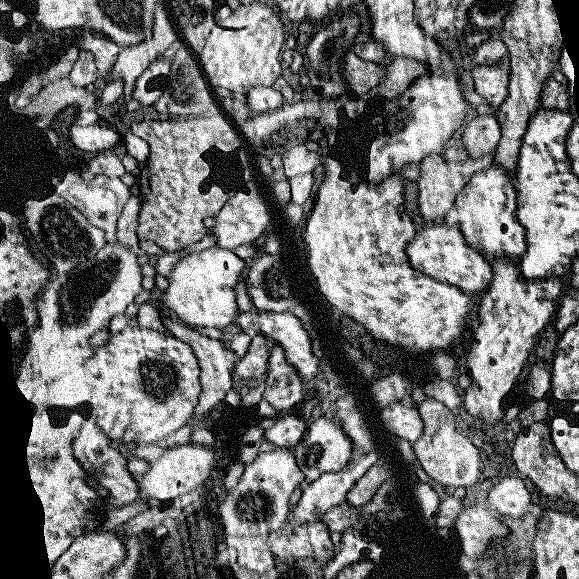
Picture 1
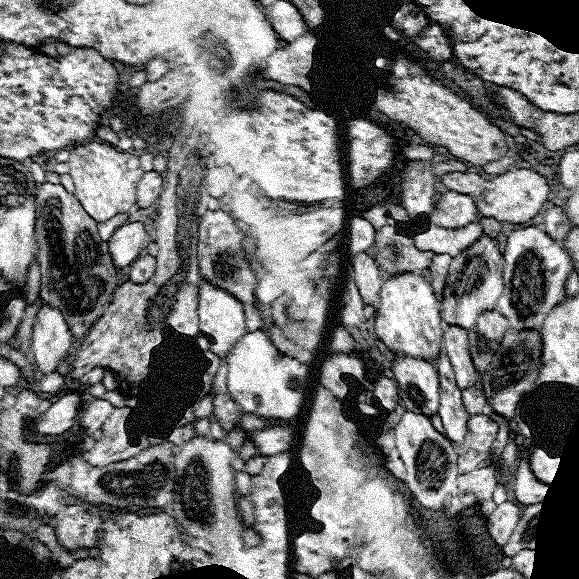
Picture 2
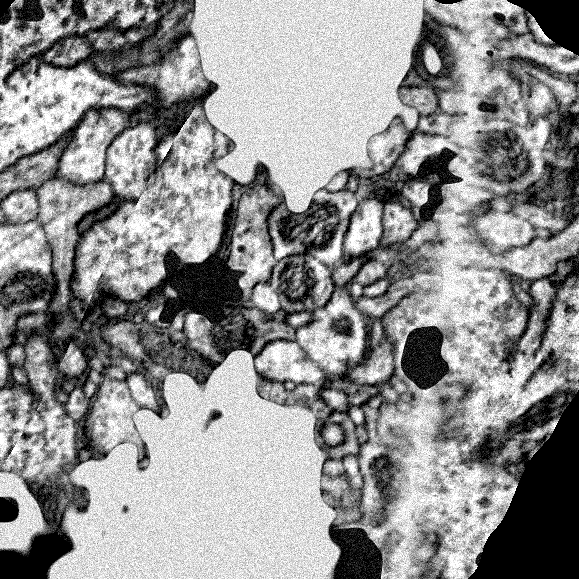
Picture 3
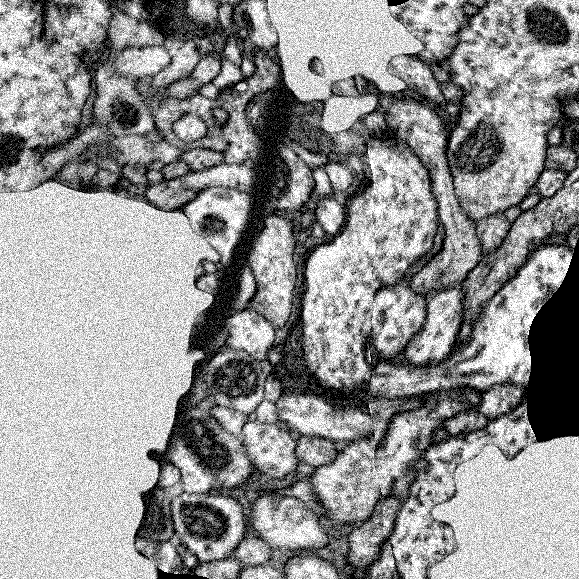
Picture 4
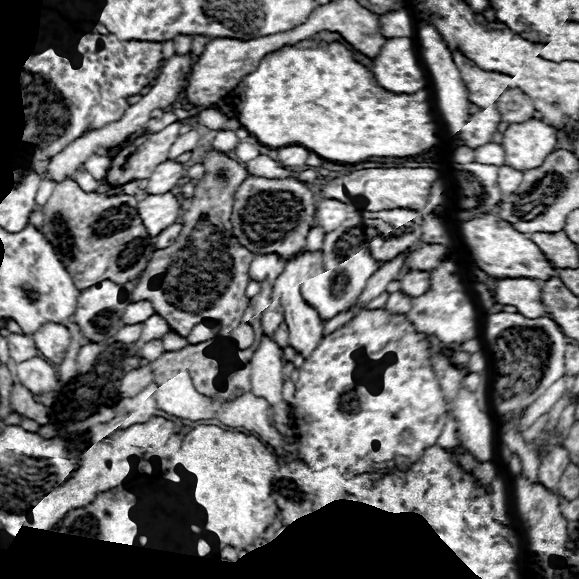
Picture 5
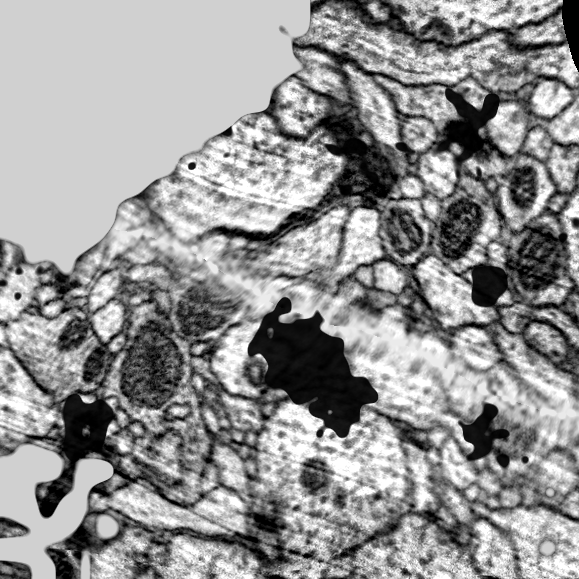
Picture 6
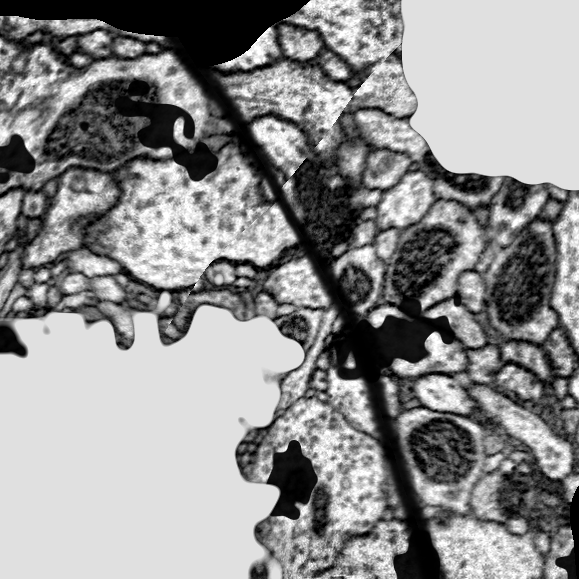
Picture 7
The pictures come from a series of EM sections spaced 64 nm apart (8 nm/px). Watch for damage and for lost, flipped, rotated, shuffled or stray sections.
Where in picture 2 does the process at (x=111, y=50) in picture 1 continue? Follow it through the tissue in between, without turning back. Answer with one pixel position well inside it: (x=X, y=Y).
(x=7, y=375)

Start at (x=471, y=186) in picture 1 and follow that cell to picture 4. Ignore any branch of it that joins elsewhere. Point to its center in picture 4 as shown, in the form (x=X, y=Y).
(x=432, y=345)

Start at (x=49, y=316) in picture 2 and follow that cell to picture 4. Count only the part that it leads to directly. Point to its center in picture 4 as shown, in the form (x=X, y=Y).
(x=259, y=22)

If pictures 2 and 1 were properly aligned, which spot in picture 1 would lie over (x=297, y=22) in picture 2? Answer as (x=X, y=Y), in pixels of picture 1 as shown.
(x=487, y=150)

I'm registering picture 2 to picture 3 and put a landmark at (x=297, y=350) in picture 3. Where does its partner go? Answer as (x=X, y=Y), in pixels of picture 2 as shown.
(x=241, y=335)

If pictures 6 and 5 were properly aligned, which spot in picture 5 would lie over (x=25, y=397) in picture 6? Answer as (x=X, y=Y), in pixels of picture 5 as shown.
(x=49, y=277)

